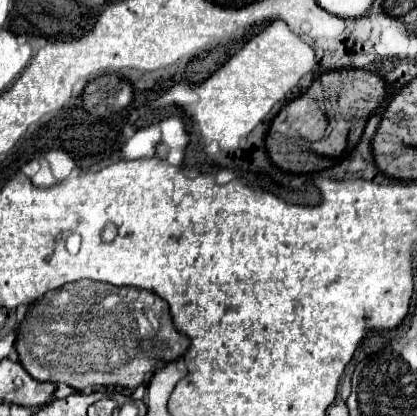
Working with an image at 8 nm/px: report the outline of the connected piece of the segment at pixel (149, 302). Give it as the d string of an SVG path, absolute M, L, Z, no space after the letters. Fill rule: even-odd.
M76 281L60 289L48 291L42 299L34 301L28 307L16 337L18 359L36 381L66 383L76 391L84 391L86 387L108 385L120 385L132 391L142 385L146 377L150 377L158 367L182 357L188 345L190 339L176 331L168 303L162 297L146 289L116 287L110 283L96 281Z

